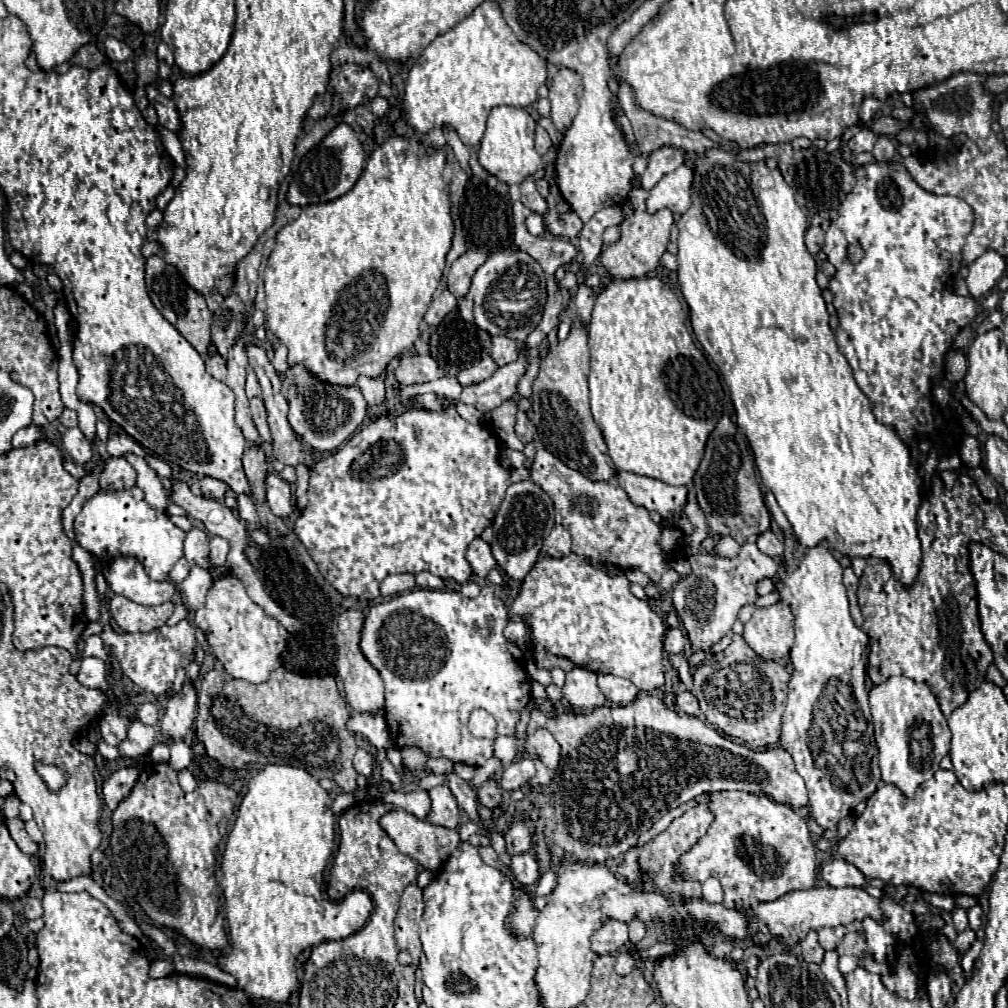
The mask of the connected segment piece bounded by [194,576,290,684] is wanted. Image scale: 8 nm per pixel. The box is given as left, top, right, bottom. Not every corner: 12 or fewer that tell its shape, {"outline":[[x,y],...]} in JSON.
{"outline":[[234,576],[212,584],[194,622],[226,672],[252,684],[290,636]]}

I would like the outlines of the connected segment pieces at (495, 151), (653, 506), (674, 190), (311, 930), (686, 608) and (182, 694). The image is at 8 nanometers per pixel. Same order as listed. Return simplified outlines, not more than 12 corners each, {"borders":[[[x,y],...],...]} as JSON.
{"borders":[[[496,106],[478,150],[480,166],[520,184],[554,163],[534,150],[528,110]],[[618,472],[616,480],[636,506],[668,524],[684,516],[686,486]],[[688,164],[666,174],[646,200],[646,212],[690,208]],[[306,770],[250,778],[216,874],[252,1000],[288,1002],[304,948],[374,908],[321,892],[330,794]],[[694,554],[672,602],[696,650],[732,632],[778,564]],[[196,686],[172,694],[162,732],[182,740],[196,718]]]}

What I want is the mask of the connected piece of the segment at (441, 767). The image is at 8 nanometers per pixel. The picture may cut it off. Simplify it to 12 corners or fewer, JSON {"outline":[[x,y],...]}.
{"outline":[[448,758],[428,760],[428,768],[448,774],[454,762]]}

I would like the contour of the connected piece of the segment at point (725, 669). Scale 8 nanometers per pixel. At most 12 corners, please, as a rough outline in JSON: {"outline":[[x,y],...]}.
{"outline":[[734,634],[696,670],[706,720],[778,744],[790,674]]}

